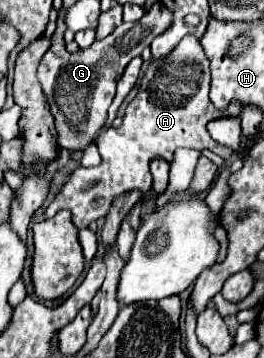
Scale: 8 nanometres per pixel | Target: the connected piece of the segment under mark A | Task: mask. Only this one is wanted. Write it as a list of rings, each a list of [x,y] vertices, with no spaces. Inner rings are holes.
[[[193,35],[183,37],[183,41],[175,47],[175,51],[163,61],[151,61],[149,69],[141,79],[137,97],[127,105],[121,127],[109,127],[97,139],[97,147],[103,157],[101,165],[75,169],[71,173],[71,179],[63,185],[61,193],[47,207],[45,215],[51,219],[57,211],[69,209],[73,213],[73,223],[77,229],[83,229],[91,221],[107,217],[115,197],[129,193],[133,189],[147,193],[153,185],[151,171],[149,171],[151,159],[165,157],[167,161],[171,161],[179,145],[185,145],[185,149],[197,149],[197,151],[211,149],[213,153],[221,155],[225,161],[231,159],[233,151],[213,141],[205,125],[207,121],[217,117],[239,115],[241,105],[231,105],[227,113],[219,113],[209,99],[209,83],[211,83],[209,59],[201,43]]]

